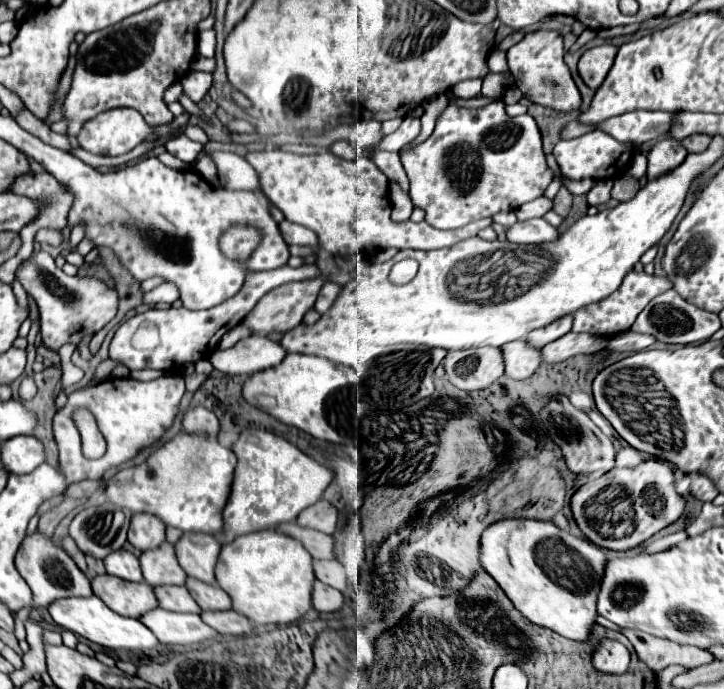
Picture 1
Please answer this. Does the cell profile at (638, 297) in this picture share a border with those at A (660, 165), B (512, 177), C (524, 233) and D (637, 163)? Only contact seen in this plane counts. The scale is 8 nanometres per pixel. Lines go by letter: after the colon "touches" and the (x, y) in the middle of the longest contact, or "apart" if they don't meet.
A: apart
B: apart
C: apart
D: apart

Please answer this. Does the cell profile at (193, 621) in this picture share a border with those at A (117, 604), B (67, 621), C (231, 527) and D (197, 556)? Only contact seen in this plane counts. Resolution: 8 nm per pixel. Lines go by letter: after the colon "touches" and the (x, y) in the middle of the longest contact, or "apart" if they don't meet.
A: touches (148, 611)
B: touches (150, 629)
C: apart
D: apart

